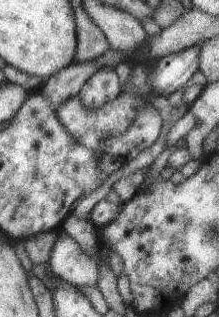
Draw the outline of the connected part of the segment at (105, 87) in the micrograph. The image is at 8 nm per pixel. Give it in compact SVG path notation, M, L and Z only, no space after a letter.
M109 67L97 68L80 87L77 95L88 108L96 108L106 101L111 101L122 87L116 69Z

